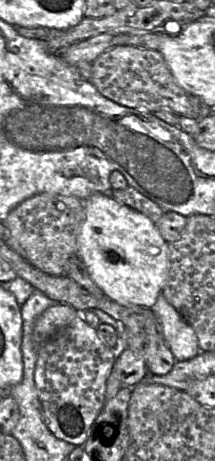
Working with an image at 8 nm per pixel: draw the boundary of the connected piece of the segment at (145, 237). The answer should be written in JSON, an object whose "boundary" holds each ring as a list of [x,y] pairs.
{"boundary":[[[100,192],[85,199],[84,207],[85,218],[79,231],[77,249],[93,280],[105,295],[122,305],[153,308],[162,294],[170,269],[169,243],[160,234],[156,223],[141,212]]]}

